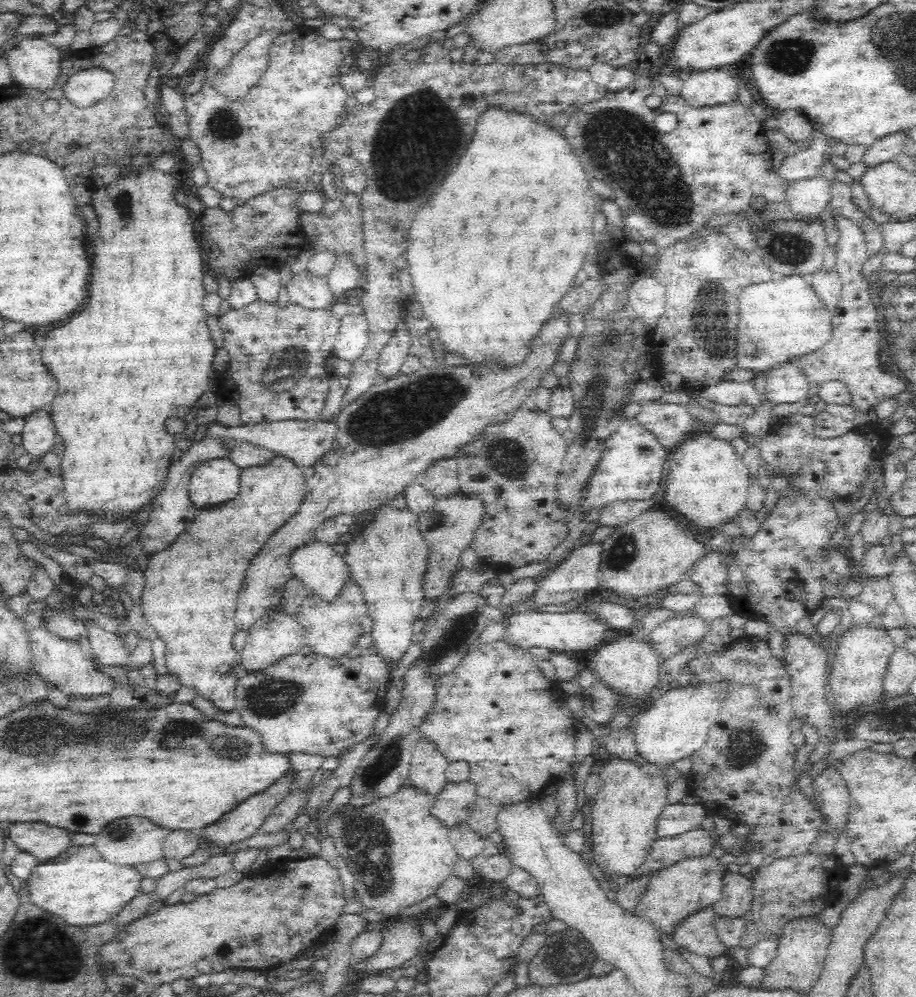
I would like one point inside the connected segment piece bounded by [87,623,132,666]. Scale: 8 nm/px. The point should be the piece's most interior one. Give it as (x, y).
(108, 649)

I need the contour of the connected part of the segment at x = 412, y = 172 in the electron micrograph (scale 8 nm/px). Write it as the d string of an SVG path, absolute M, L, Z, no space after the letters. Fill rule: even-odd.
M431 41L424 47L424 51L422 54L422 58L418 60L418 62L408 62L404 59L398 59L396 61L390 61L387 63L386 66L380 68L379 70L375 70L375 84L372 86L375 90L375 100L374 103L368 105L366 107L360 106L356 107L354 111L348 112L347 117L341 123L340 128L336 128L334 132L330 132L328 134L328 143L327 143L327 160L332 164L336 162L340 158L344 158L344 156L350 156L350 158L356 158L356 163L358 163L358 168L361 170L361 173L366 176L366 186L364 190L357 195L359 198L359 203L361 206L361 217L363 221L363 239L364 239L364 250L366 255L366 279L368 282L366 287L364 288L363 294L359 296L359 301L363 303L364 306L364 317L367 320L367 325L369 326L369 341L365 346L365 350L360 358L353 364L352 374L349 375L350 384L343 396L343 400L341 402L341 409L348 406L350 402L356 400L361 394L364 394L370 387L374 386L379 382L378 378L378 370L377 370L377 360L379 357L380 352L382 352L383 348L388 344L389 340L392 338L392 334L396 331L396 328L400 326L402 323L402 316L404 315L403 307L406 304L406 300L404 298L404 288L403 284L400 282L400 278L398 277L398 270L399 266L396 262L393 262L396 257L400 255L404 255L406 244L407 244L407 233L416 216L416 213L420 208L422 208L422 204L426 204L434 194L436 194L436 190L440 188L440 184L446 180L446 176L450 176L454 170L454 166L458 164L458 160L460 160L460 156L464 156L464 152L466 152L466 148L468 148L468 144L472 142L472 134L474 134L474 130L476 126L479 124L480 118L484 115L484 112L489 112L494 110L502 111L502 113L514 114L514 115L523 115L526 117L530 117L532 121L536 122L536 125L548 126L552 118L554 116L558 116L558 114L568 113L569 111L575 108L582 108L585 105L588 105L589 102L599 100L600 98L606 96L608 94L608 90L604 86L598 86L598 84L594 83L591 79L591 74L588 70L574 70L570 68L566 68L562 65L554 64L552 61L539 64L539 65L531 65L531 66L502 66L499 63L490 63L484 66L476 66L472 65L464 60L453 62L452 59L448 56L448 51L442 49L442 44L438 45L438 42Z

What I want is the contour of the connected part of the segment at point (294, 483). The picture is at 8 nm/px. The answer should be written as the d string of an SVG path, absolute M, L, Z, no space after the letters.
M276 456L276 460L268 466L242 470L240 486L236 500L208 508L192 522L192 526L188 528L190 538L180 540L184 546L170 545L172 548L144 561L146 586L140 602L144 618L158 633L158 639L164 642L164 666L168 670L167 675L175 676L182 688L194 688L196 695L208 700L222 714L228 714L237 708L236 686L243 673L238 650L234 646L234 610L246 570L252 560L259 556L260 550L266 546L272 534L284 526L302 504L308 502L302 468L283 456Z

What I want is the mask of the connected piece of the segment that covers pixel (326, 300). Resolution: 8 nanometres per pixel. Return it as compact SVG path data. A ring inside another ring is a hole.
M305 271L293 276L286 287L289 304L294 306L322 310L335 302L326 279L310 278Z

